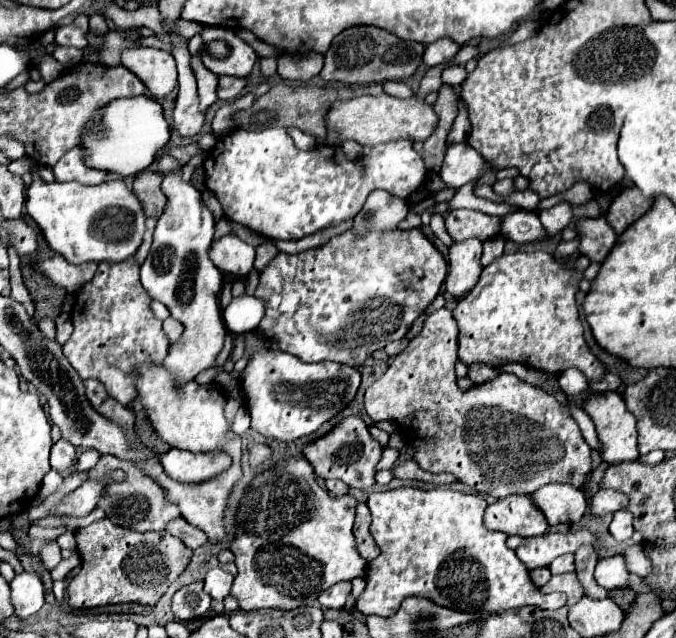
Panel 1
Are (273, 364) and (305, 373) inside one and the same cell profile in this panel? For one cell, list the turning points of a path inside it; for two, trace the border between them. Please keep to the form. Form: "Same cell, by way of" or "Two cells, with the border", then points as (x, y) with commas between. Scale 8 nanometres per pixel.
Same cell, by way of (289, 370)

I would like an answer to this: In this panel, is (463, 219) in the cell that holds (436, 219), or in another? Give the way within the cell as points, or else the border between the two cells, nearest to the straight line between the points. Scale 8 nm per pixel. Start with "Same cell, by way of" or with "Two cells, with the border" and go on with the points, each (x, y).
Two cells, with the border (444, 215), (446, 230), (448, 234), (452, 237), (452, 240), (454, 240), (454, 242)

